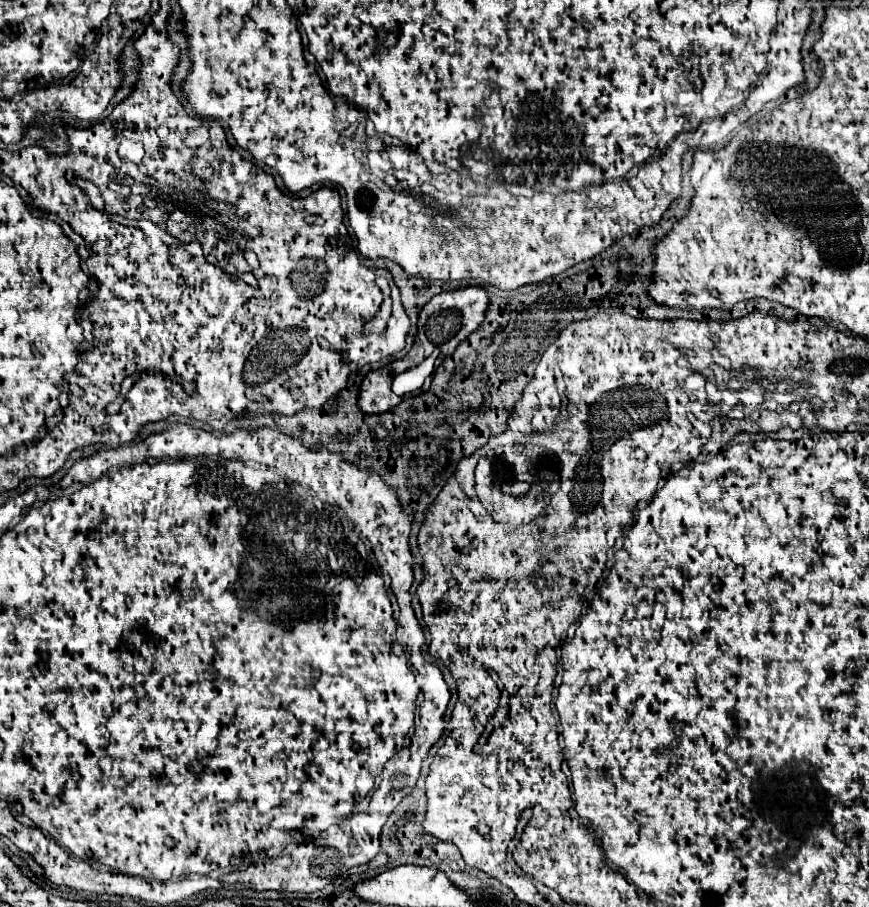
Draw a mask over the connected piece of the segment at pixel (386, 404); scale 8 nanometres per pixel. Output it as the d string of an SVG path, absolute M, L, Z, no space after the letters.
M407 358L405 360L395 360L393 364L379 368L379 370L371 370L363 384L361 384L361 394L359 394L359 406L363 412L367 414L377 414L377 412L387 412L393 406L397 406L401 402L401 398L397 394L393 394L391 390L391 382L393 378L407 370Z

